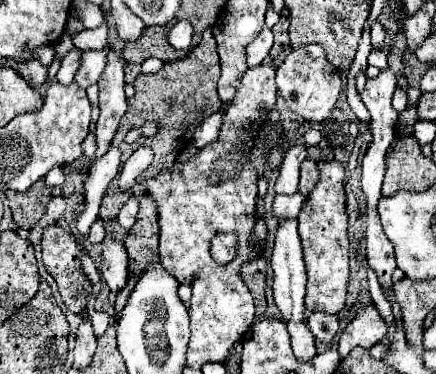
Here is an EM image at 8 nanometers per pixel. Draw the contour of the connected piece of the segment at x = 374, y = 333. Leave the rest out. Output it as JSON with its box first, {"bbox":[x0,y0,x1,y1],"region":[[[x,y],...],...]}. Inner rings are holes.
{"bbox":[338,306,386,358],"region":[[[366,306],[356,314],[356,318],[346,326],[338,340],[338,352],[340,358],[346,358],[352,348],[362,346],[362,348],[372,348],[378,344],[386,334],[386,322],[374,310],[374,306]]]}

